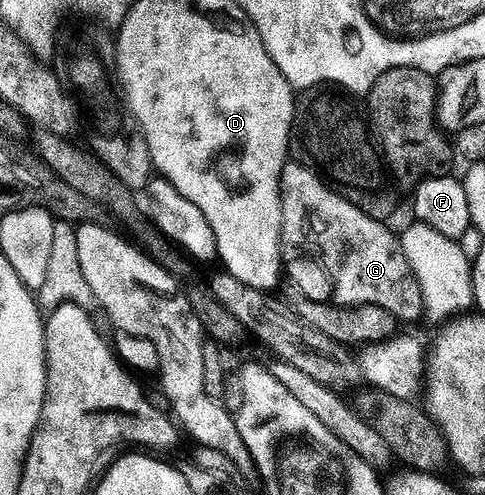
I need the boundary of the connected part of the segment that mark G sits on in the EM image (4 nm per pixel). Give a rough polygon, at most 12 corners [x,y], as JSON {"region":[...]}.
{"region":[[288,159],[284,234],[315,245],[334,304],[425,313],[398,236]]}

